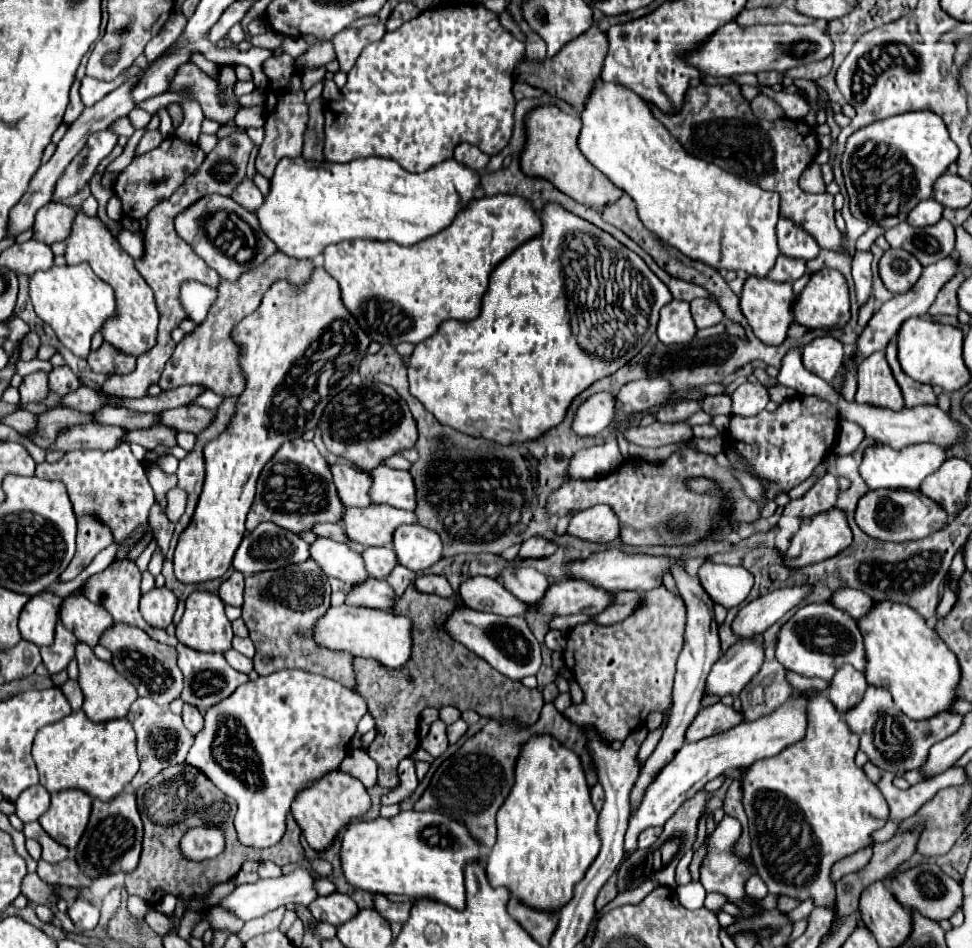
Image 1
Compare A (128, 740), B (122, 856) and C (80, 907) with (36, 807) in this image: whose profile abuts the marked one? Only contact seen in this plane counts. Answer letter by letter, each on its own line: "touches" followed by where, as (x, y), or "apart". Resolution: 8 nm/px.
A: touches (45, 788)
B: apart
C: apart

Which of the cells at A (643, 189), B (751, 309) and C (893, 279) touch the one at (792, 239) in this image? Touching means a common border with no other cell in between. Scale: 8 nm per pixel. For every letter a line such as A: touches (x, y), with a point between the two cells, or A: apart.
A: touches (777, 237)
B: apart
C: apart

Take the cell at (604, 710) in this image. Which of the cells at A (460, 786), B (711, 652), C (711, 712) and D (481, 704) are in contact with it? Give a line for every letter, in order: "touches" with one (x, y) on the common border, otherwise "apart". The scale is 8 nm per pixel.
A: touches (571, 720)
B: touches (682, 645)
C: apart
D: apart

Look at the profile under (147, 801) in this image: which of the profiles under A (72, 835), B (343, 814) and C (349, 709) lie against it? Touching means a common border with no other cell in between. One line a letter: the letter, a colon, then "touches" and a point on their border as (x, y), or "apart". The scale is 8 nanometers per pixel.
A: apart
B: touches (296, 822)
C: touches (236, 810)

